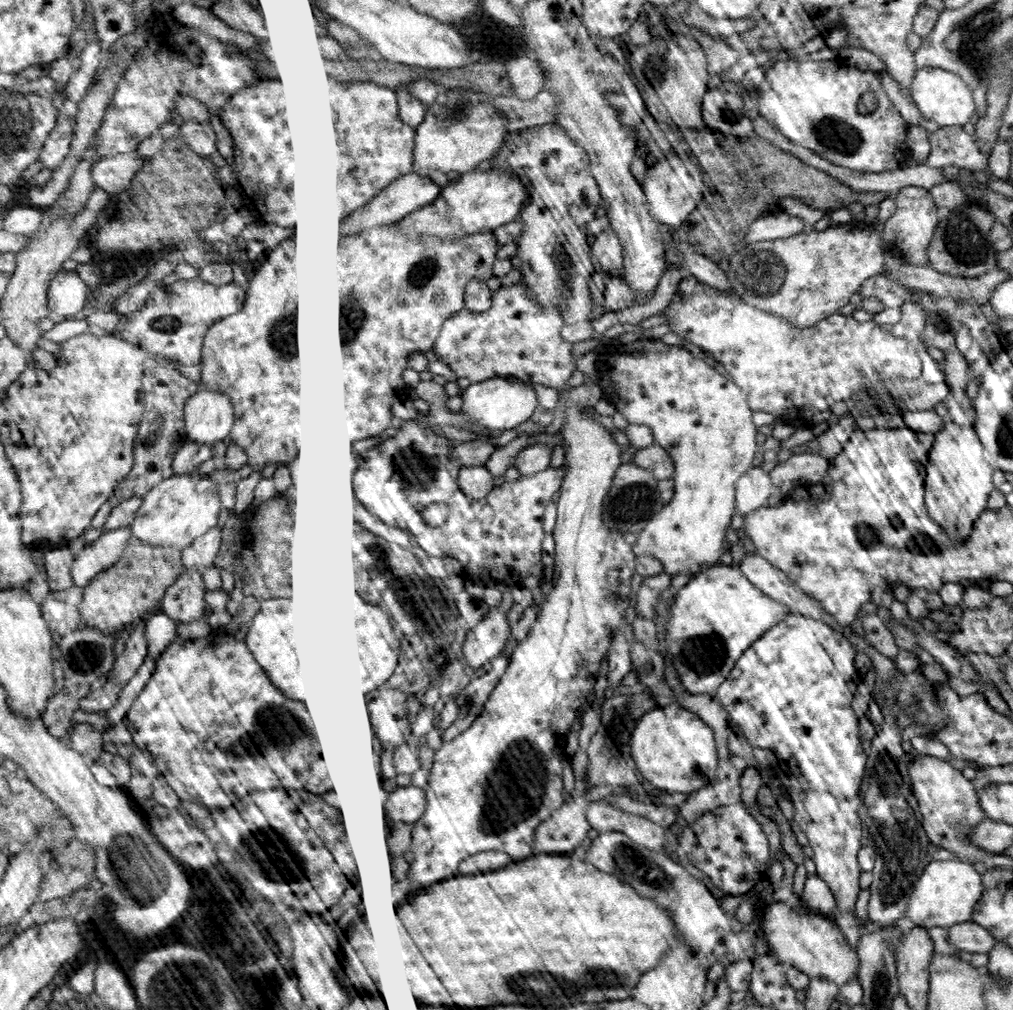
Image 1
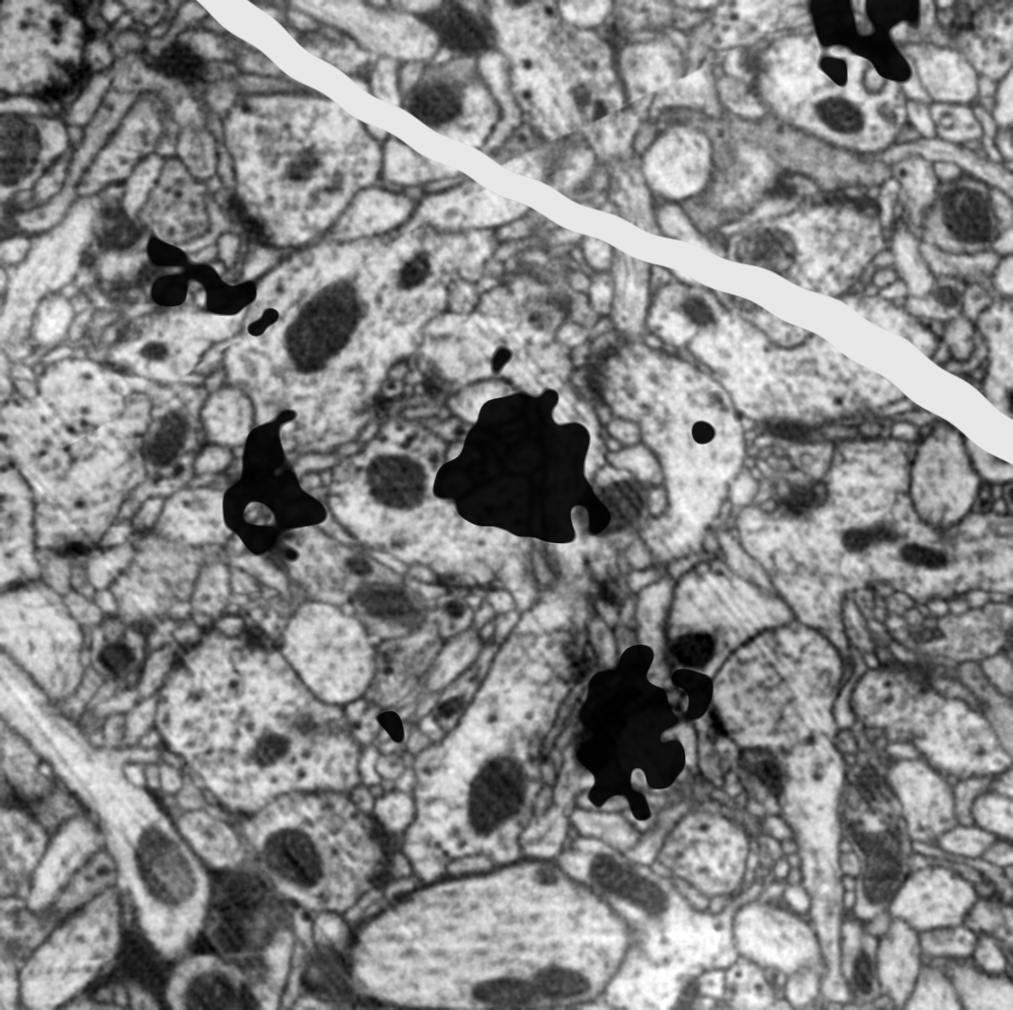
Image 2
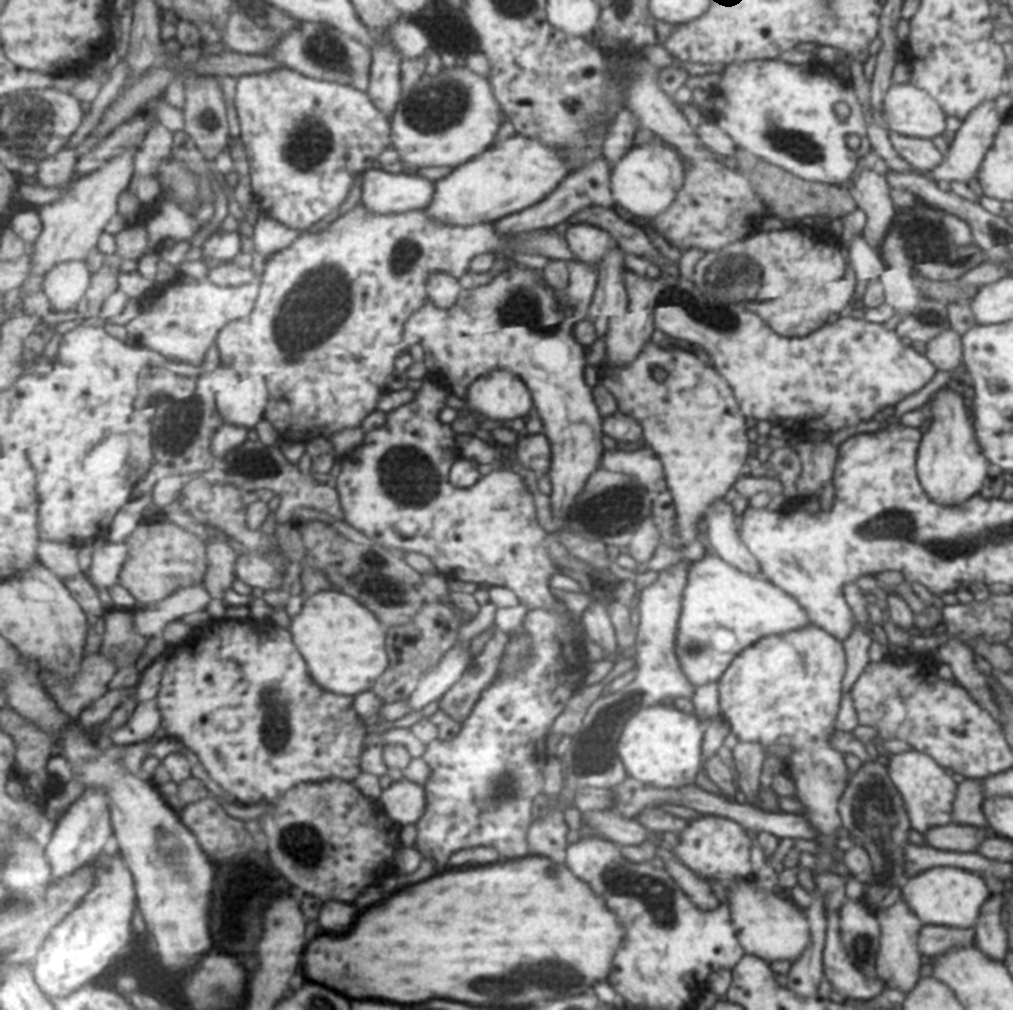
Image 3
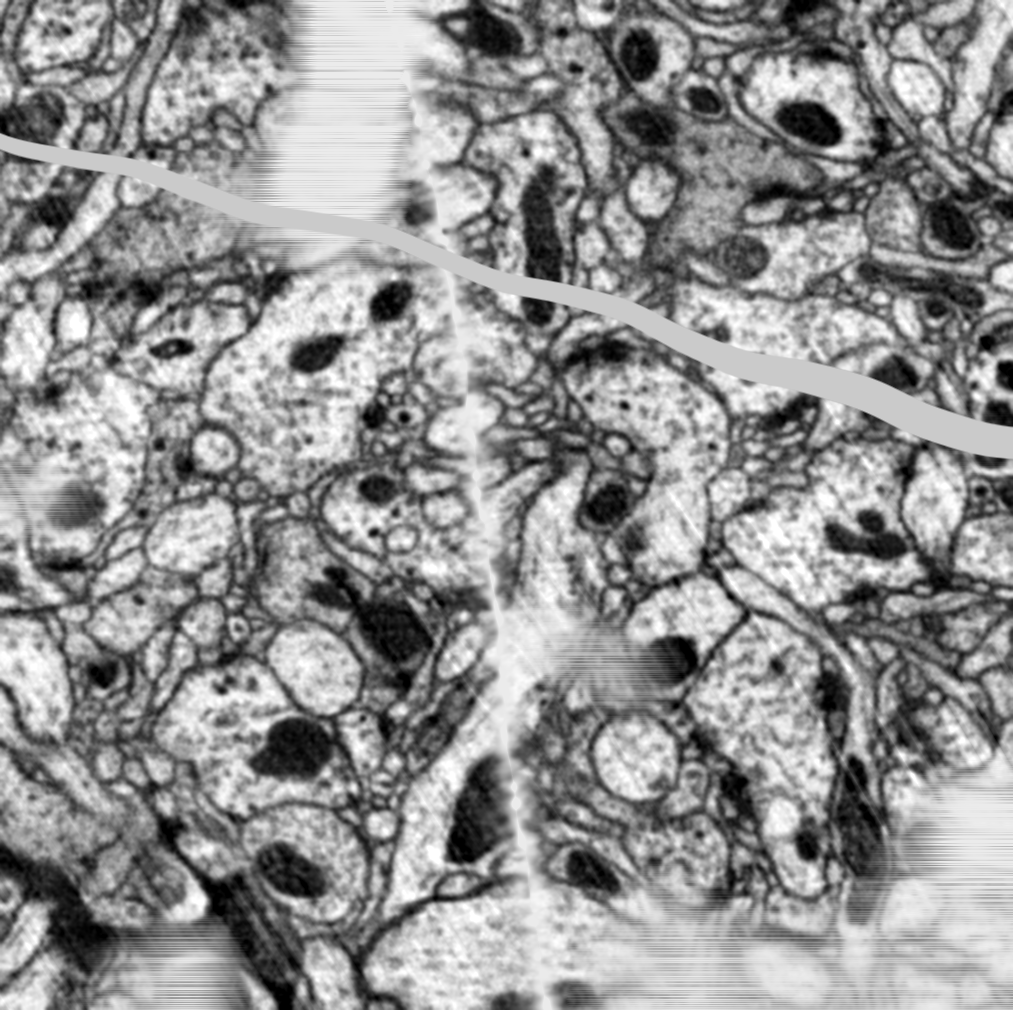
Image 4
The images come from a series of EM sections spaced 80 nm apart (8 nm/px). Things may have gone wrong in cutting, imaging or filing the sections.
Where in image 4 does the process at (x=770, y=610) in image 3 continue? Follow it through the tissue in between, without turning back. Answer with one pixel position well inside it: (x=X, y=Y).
(x=671, y=632)

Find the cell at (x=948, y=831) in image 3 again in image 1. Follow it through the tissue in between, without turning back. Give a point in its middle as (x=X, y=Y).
(x=996, y=837)

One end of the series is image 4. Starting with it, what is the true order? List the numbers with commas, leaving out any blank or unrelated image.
4, 1, 2, 3

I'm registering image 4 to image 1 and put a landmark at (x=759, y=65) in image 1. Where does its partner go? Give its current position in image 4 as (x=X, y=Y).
(x=739, y=55)

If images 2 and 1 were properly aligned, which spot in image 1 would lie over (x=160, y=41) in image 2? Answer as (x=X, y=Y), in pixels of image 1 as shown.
(x=154, y=19)

